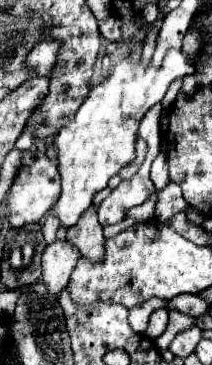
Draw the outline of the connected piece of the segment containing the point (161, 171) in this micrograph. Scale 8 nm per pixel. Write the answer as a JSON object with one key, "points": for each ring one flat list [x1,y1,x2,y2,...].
{"points":[[160,152,153,161,150,177,157,190,163,189,170,181,166,153]]}

